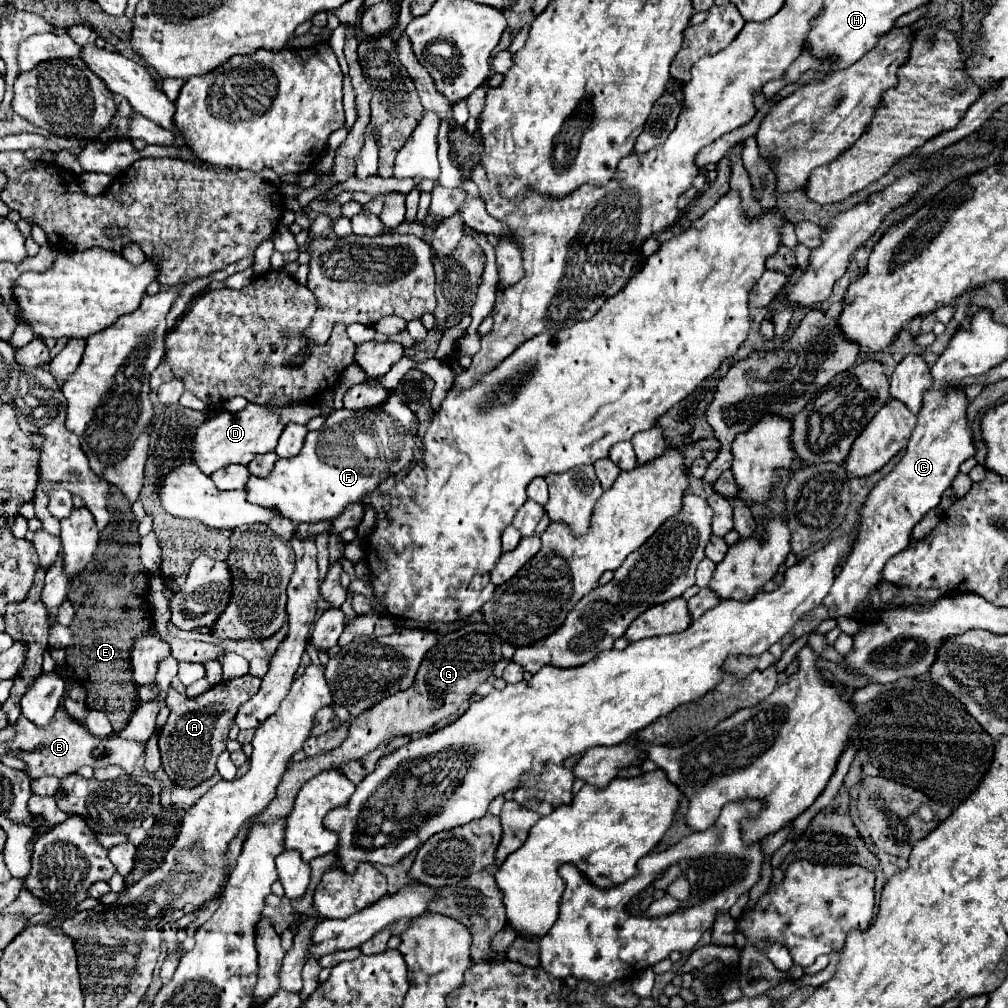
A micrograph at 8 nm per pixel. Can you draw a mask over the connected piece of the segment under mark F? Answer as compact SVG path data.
M395 392L381 406L363 410L333 410L323 428L309 432L301 452L293 460L277 460L269 478L251 474L247 488L249 502L275 506L285 518L299 522L333 522L349 504L363 502L365 494L377 488L379 476L397 476L415 462L415 434L411 428L417 416Z

